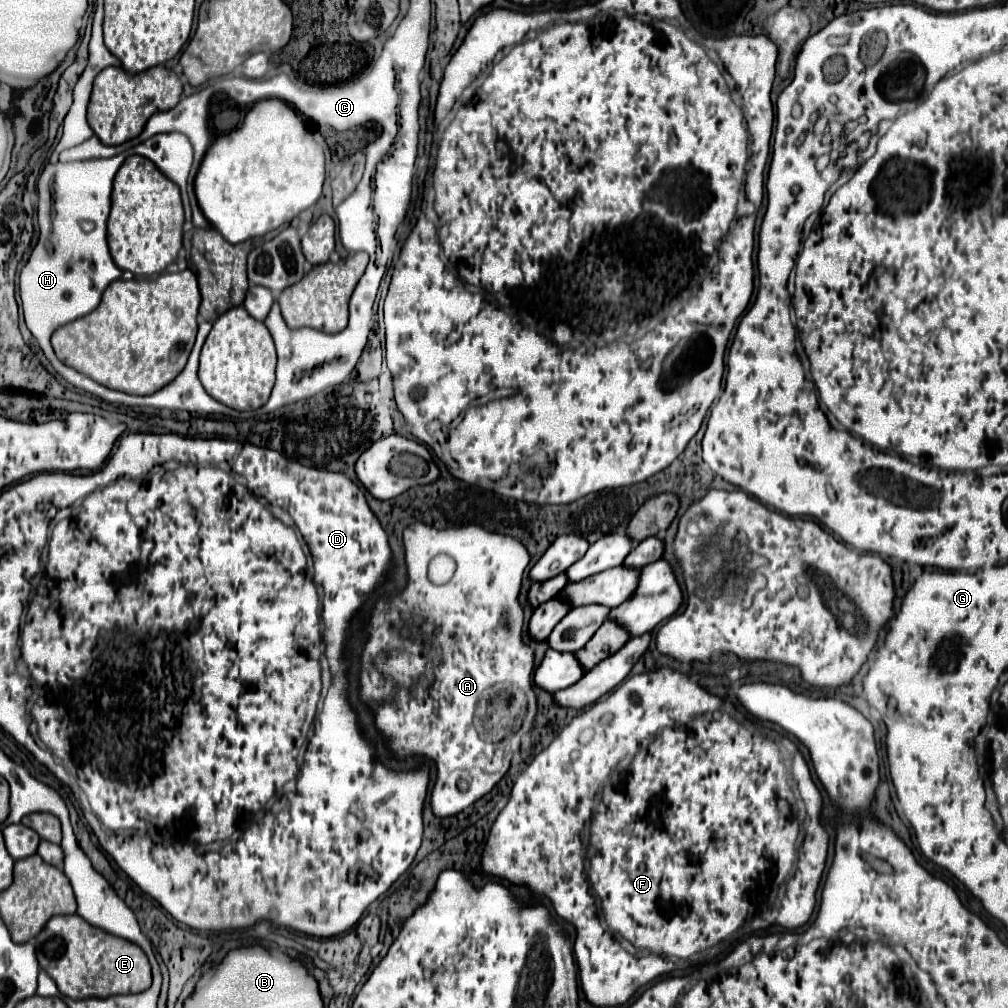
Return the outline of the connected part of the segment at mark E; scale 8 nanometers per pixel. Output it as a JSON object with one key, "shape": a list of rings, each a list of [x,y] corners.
{"shape":[[[78,914],[50,918],[36,936],[36,954],[40,968],[56,982],[60,994],[68,998],[138,994],[152,984],[150,962],[138,944],[90,926]]]}

